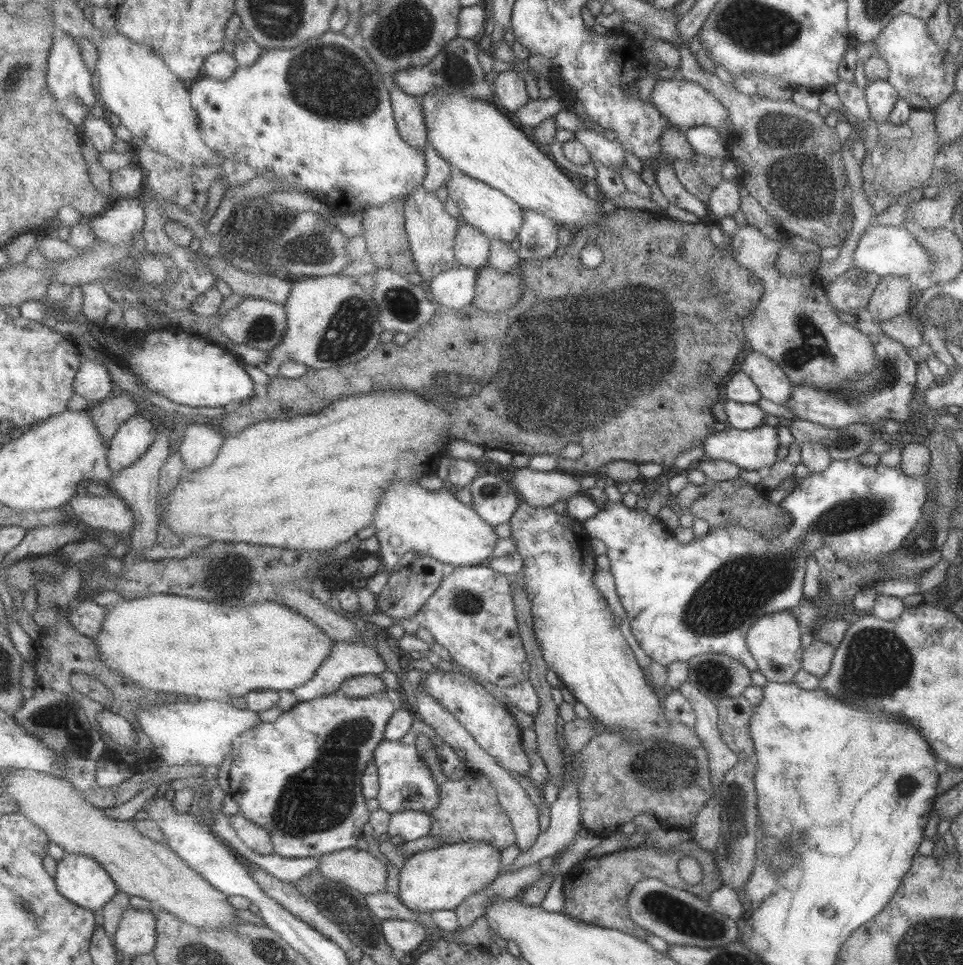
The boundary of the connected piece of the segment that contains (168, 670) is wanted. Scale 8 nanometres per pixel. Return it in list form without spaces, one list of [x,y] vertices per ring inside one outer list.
[[[165,593],[124,598],[106,606],[106,617],[95,641],[100,658],[109,668],[147,690],[216,701],[229,701],[235,696],[245,698],[250,692],[263,689],[294,691],[315,676],[335,644],[321,627],[285,604],[271,601],[252,603],[248,600],[246,607],[239,610],[201,598]]]

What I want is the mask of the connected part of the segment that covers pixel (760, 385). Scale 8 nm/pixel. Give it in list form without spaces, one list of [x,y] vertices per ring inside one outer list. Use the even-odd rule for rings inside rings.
[[[751,350],[743,358],[739,371],[744,372],[753,381],[761,397],[776,405],[785,406],[792,384],[783,370],[770,358]]]

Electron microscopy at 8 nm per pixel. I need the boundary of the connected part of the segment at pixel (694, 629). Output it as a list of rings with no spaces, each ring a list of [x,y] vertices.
[[[857,458],[849,460],[830,460],[828,467],[825,470],[809,473],[809,476],[802,479],[797,479],[794,483],[794,489],[778,504],[780,510],[784,510],[790,516],[791,522],[786,526],[786,529],[779,531],[772,537],[766,537],[763,533],[758,533],[754,530],[746,529],[739,525],[729,525],[726,527],[710,527],[710,529],[699,538],[691,539],[688,544],[682,544],[675,539],[673,533],[664,529],[664,526],[657,520],[656,517],[651,516],[647,511],[637,510],[634,507],[628,508],[623,503],[611,503],[610,501],[604,506],[602,510],[598,510],[593,516],[584,520],[583,526],[587,534],[591,537],[598,538],[604,542],[606,546],[606,556],[610,562],[610,571],[614,578],[614,585],[617,596],[622,602],[622,607],[626,612],[626,618],[629,623],[629,628],[637,644],[641,647],[644,654],[649,656],[652,662],[657,662],[663,666],[671,664],[679,660],[685,662],[699,654],[726,654],[727,656],[738,660],[745,668],[750,671],[757,668],[755,659],[751,656],[746,645],[747,629],[751,622],[754,622],[764,614],[771,614],[772,612],[781,612],[782,610],[792,610],[798,606],[798,603],[804,598],[801,586],[803,586],[803,575],[805,569],[805,562],[809,554],[813,553],[821,546],[828,546],[836,559],[843,559],[846,562],[863,562],[873,563],[875,559],[881,558],[881,555],[893,553],[901,545],[901,541],[909,534],[911,527],[918,521],[922,515],[922,504],[932,497],[932,486],[930,486],[930,478],[928,473],[924,476],[907,476],[903,474],[899,468],[889,468],[877,463],[876,465],[863,465],[857,461]]]

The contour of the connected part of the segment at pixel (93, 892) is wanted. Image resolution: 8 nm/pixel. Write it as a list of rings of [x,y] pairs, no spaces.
[[[66,853],[55,875],[59,893],[89,910],[99,910],[119,892],[103,865],[84,854]]]

